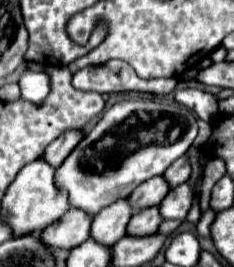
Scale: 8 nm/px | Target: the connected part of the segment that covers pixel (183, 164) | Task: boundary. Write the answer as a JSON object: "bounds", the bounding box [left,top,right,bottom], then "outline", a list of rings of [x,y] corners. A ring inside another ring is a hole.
{"bounds":[163,156,191,188],"outline":[[[181,156],[181,158],[177,158],[177,160],[169,166],[169,170],[165,170],[163,178],[167,180],[169,188],[175,188],[175,186],[187,182],[189,174],[191,174],[191,164],[189,164],[187,156]]]}

